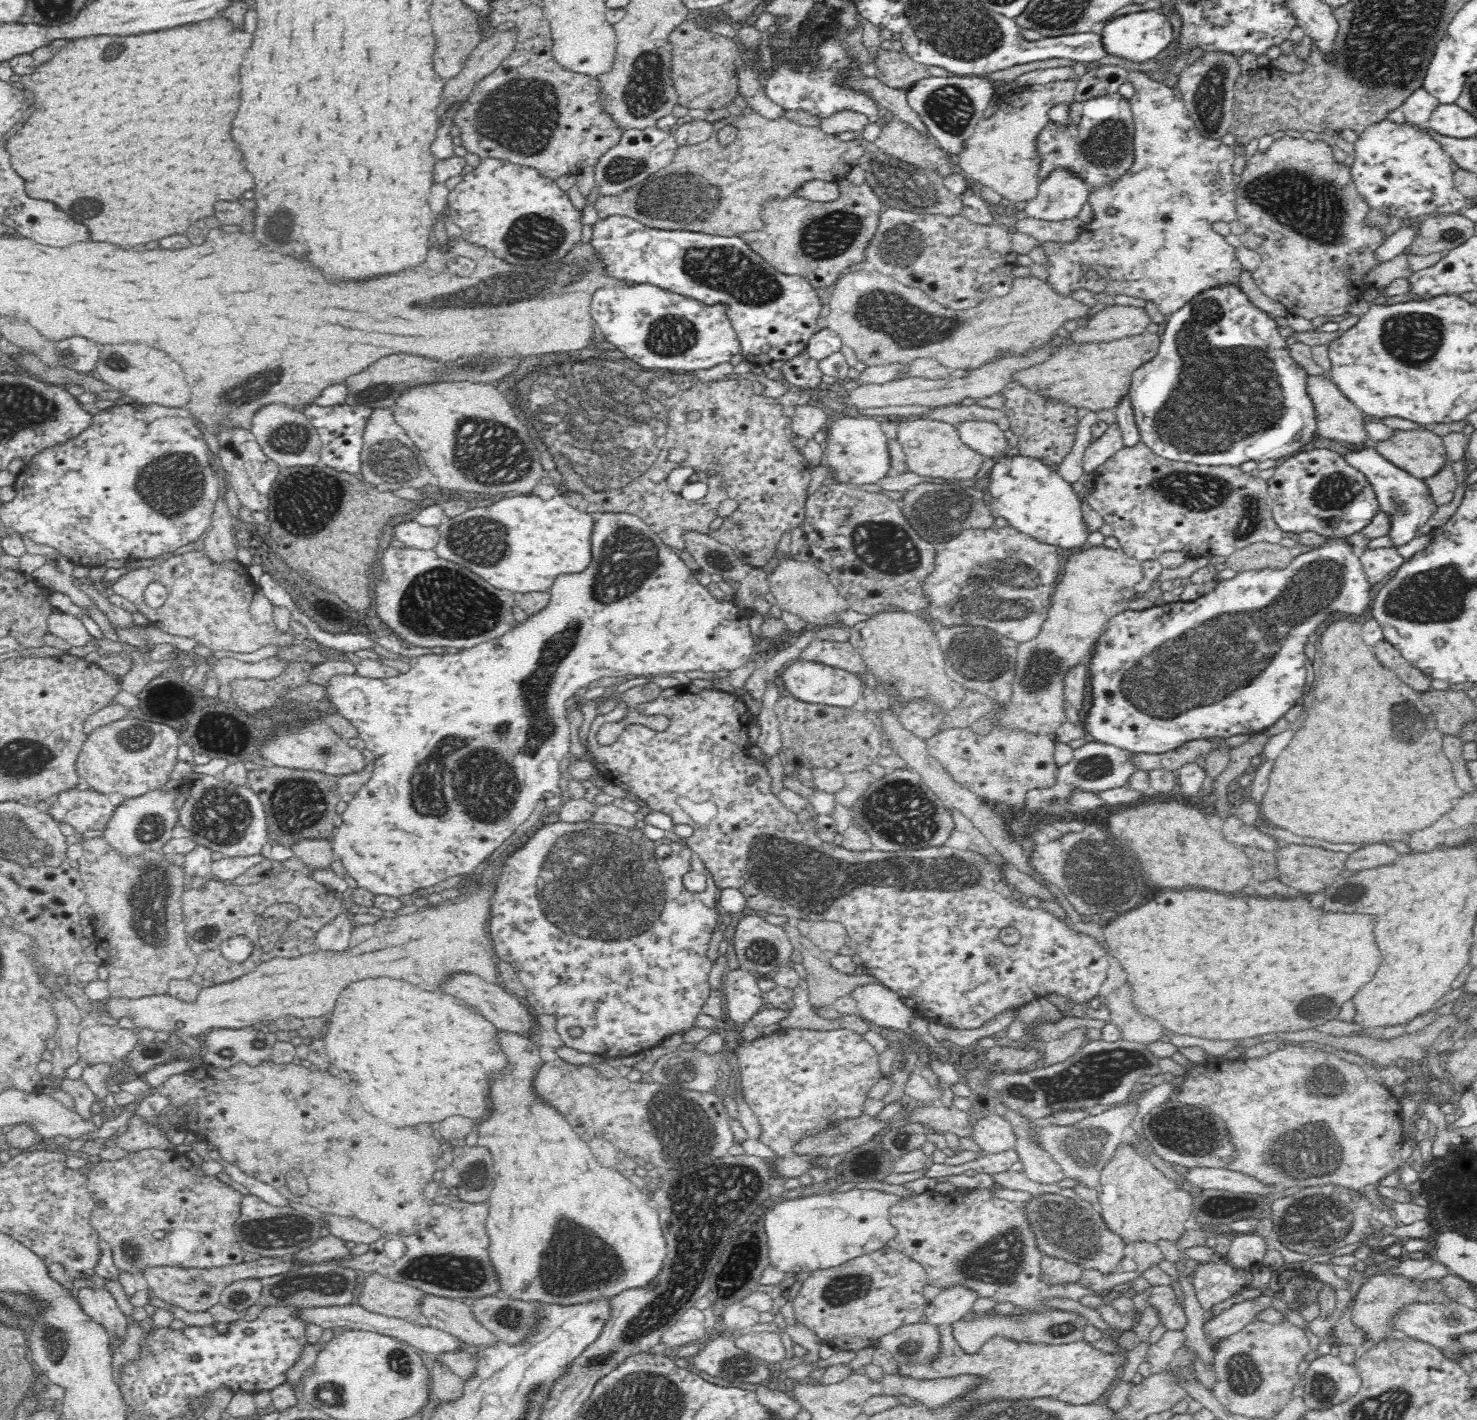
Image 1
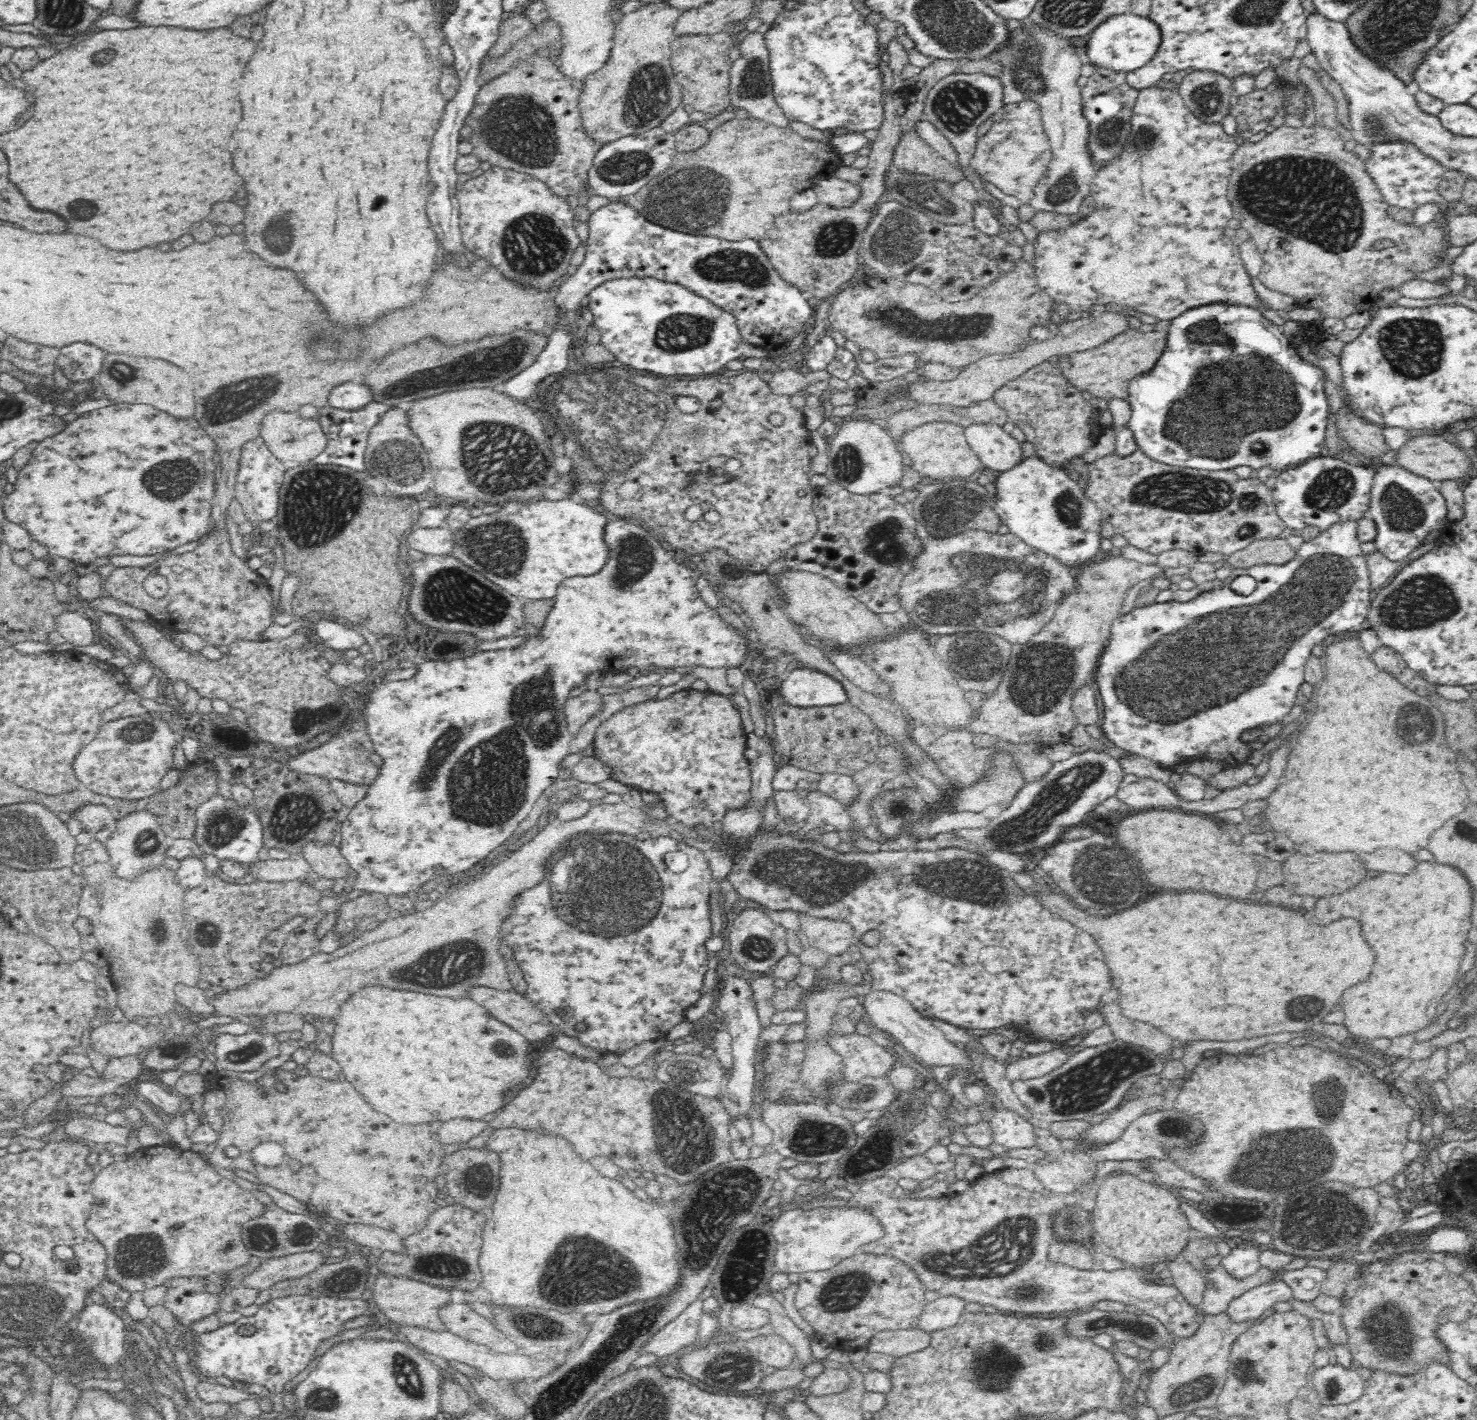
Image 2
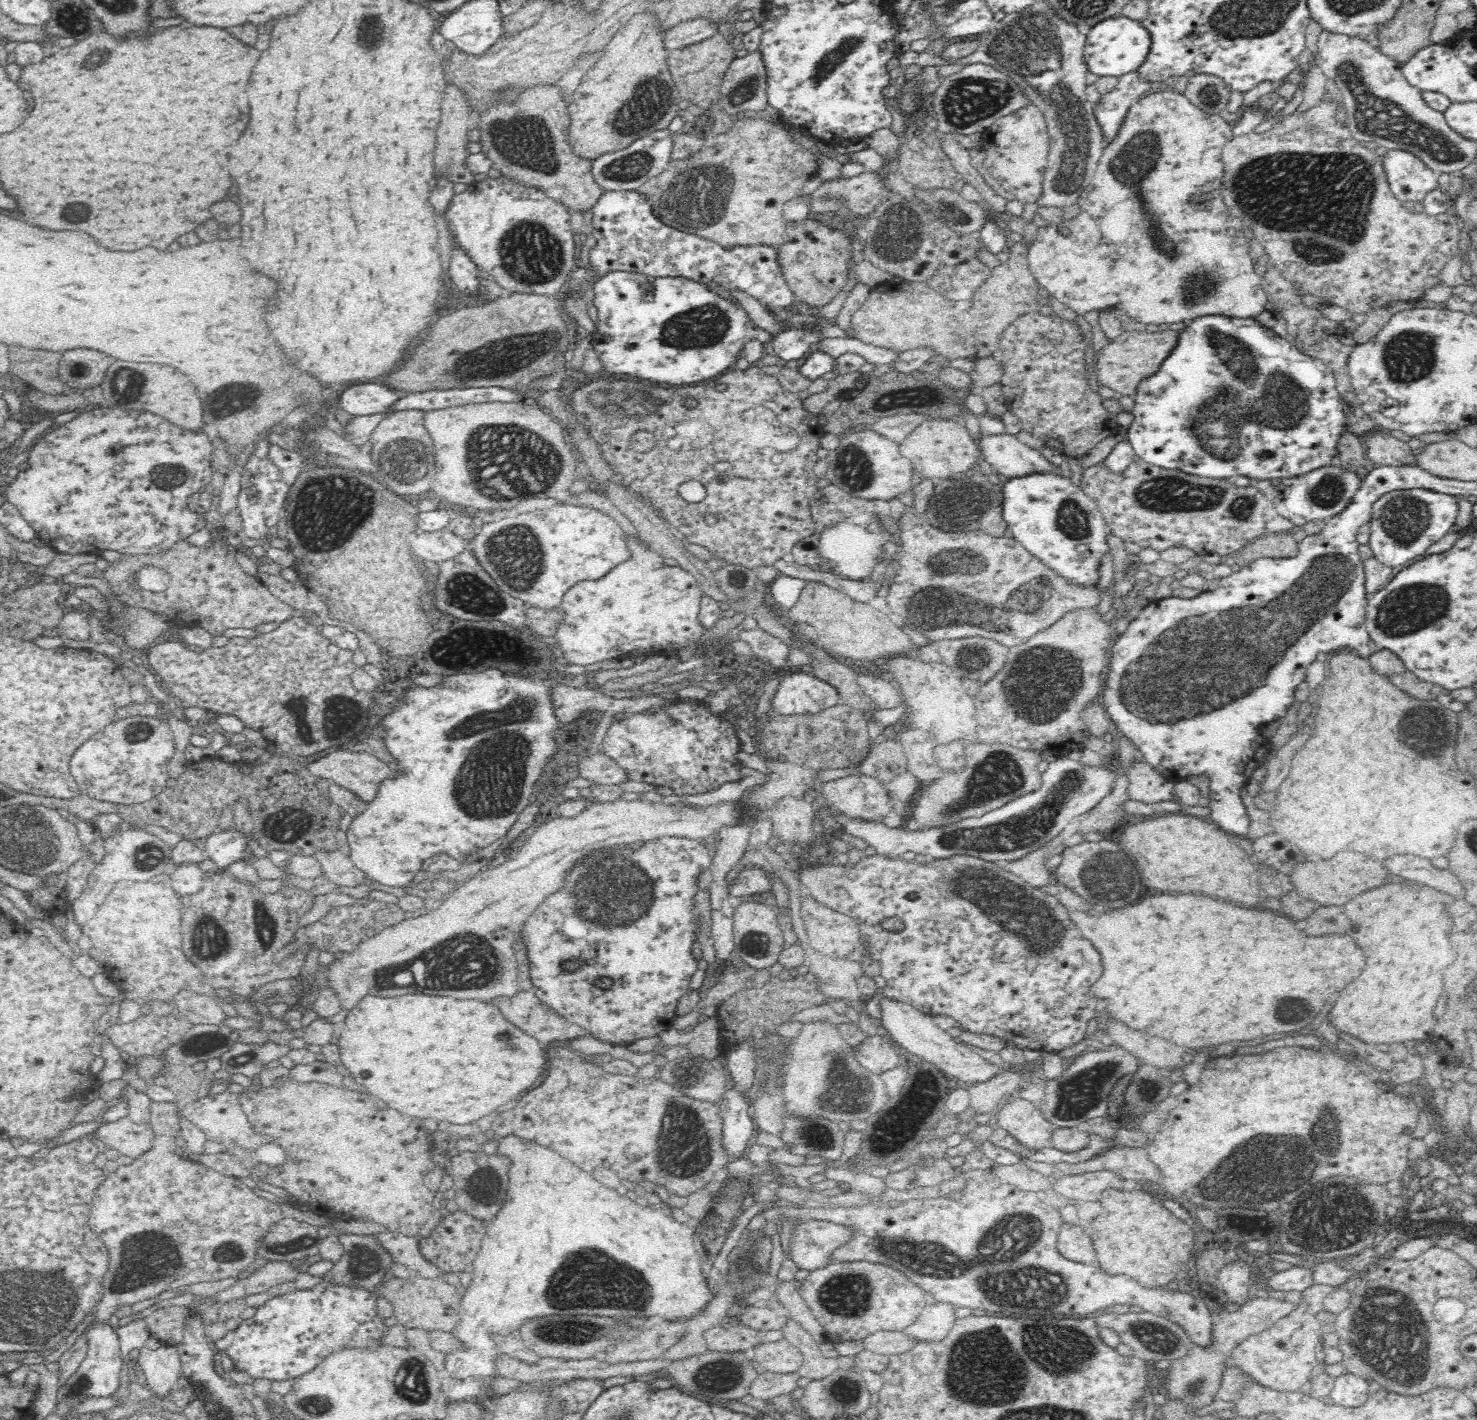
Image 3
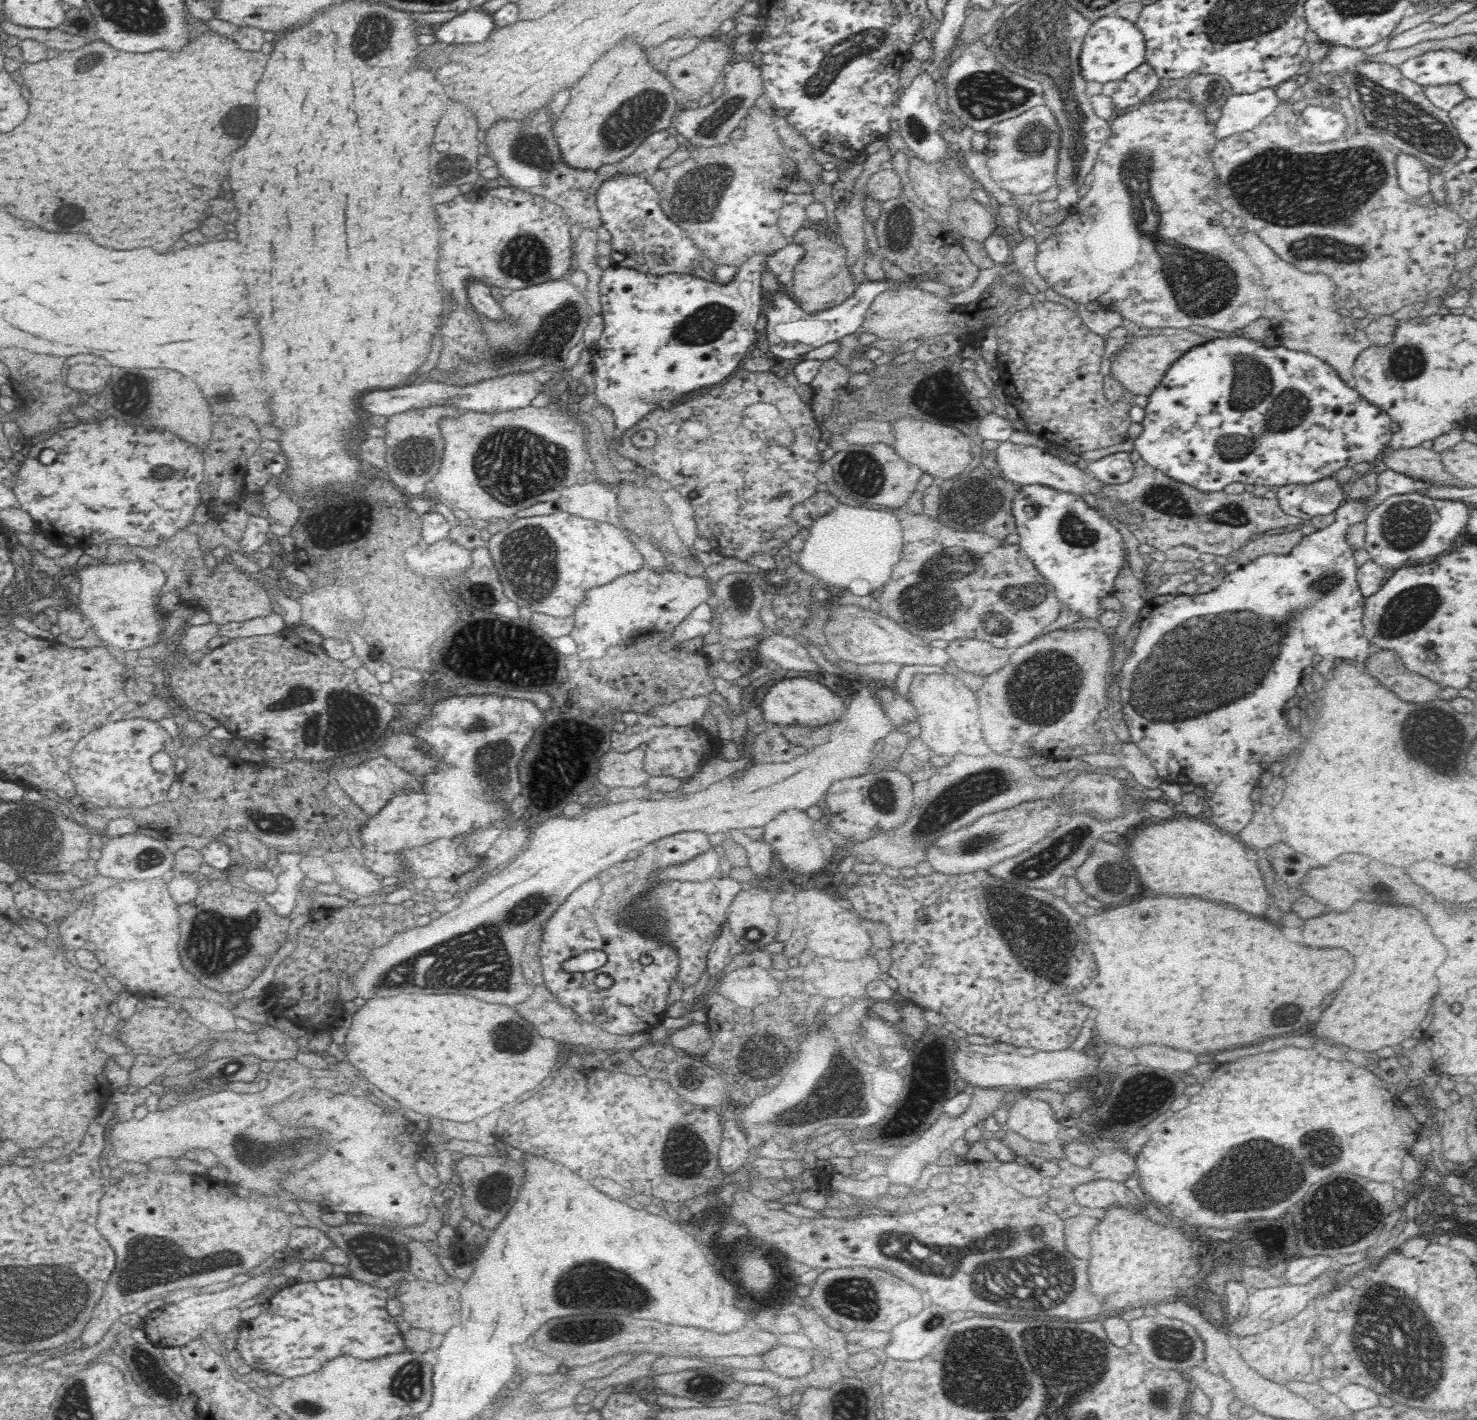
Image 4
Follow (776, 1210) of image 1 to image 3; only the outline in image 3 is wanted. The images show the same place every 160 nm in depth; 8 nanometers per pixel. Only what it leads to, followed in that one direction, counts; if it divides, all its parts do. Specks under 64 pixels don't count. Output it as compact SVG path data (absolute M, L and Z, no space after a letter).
M810 1220L792 1230L787 1254L798 1268L813 1271L830 1264L829 1254L852 1235L845 1226Z

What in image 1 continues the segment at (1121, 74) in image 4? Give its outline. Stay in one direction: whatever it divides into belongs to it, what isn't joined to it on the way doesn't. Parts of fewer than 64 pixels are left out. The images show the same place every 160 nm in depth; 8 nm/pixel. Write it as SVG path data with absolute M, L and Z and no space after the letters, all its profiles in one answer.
M1155 10L1118 16L1100 29L1099 34L1106 54L1116 56L1116 58L1124 58L1124 60L1130 60L1130 62L1136 62L1136 64L1144 64L1148 60L1156 59L1156 56L1162 50L1168 48L1174 40L1172 24L1166 16Z

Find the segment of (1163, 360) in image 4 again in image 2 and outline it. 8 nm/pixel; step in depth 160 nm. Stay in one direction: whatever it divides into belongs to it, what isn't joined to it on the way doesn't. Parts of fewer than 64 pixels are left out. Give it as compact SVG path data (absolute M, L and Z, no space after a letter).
M1128 328L1097 347L1064 355L1061 369L1065 372L1065 376L1082 392L1088 392L1093 397L1103 400L1112 400L1112 398L1126 400L1132 380L1154 369L1158 359L1165 351L1167 340L1168 333L1163 330L1144 333Z

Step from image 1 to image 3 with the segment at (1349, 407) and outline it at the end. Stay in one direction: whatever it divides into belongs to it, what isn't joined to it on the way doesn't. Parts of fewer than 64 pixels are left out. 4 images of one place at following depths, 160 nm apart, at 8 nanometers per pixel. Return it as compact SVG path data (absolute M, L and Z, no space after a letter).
M1385 429L1371 433L1363 442L1367 456L1380 466L1403 466L1410 463L1418 467L1419 451L1412 450L1408 441L1392 438Z

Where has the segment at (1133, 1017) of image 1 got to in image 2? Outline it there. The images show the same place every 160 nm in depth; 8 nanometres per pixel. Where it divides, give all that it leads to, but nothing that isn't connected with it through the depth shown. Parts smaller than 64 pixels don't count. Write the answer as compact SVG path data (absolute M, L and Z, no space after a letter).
M1117 1001L1112 1004L1102 1005L1101 1011L1105 1024L1110 1027L1116 1039L1146 1048L1158 1060L1163 1062L1171 1056L1172 1050L1174 1050L1172 1040L1166 1034L1162 1034L1160 1030L1156 1030L1154 1026L1150 1026L1150 1024L1142 1024L1137 1020L1130 1020L1120 1016L1122 1010L1120 1010Z

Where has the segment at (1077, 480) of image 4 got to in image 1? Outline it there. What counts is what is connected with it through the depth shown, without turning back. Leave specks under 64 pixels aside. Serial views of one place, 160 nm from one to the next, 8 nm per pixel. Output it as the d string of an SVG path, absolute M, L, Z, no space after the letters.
M968 420L958 424L956 428L964 444L984 459L998 461L1009 456L1008 440L996 423Z

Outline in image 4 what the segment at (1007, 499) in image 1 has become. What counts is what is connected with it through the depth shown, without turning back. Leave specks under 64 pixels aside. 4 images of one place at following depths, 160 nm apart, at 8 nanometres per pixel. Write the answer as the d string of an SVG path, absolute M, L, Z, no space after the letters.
M1039 484L1021 486L1018 496L1013 500L1013 514L1022 552L1027 554L1042 578L1054 588L1058 602L1066 610L1074 612L1078 620L1111 620L1110 614L1104 611L1100 602L1113 594L1114 580L1126 566L1128 551L1133 544L1124 530L1102 516L1100 511L1090 508L1082 496L1058 492Z

